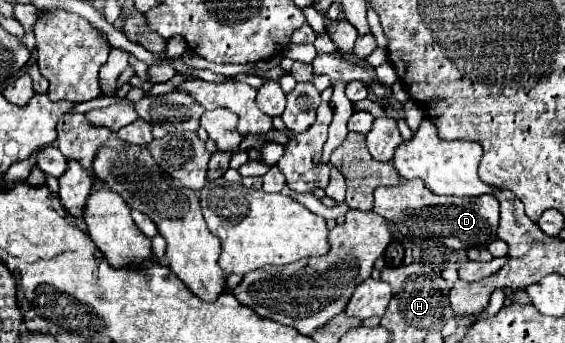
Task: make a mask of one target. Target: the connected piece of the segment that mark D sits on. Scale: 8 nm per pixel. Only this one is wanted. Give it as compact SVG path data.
M400 180L396 186L376 188L372 212L388 220L388 228L400 244L420 244L426 238L440 238L452 250L486 248L492 240L496 240L500 218L498 200L494 196L480 196L478 200L436 196L422 180Z

